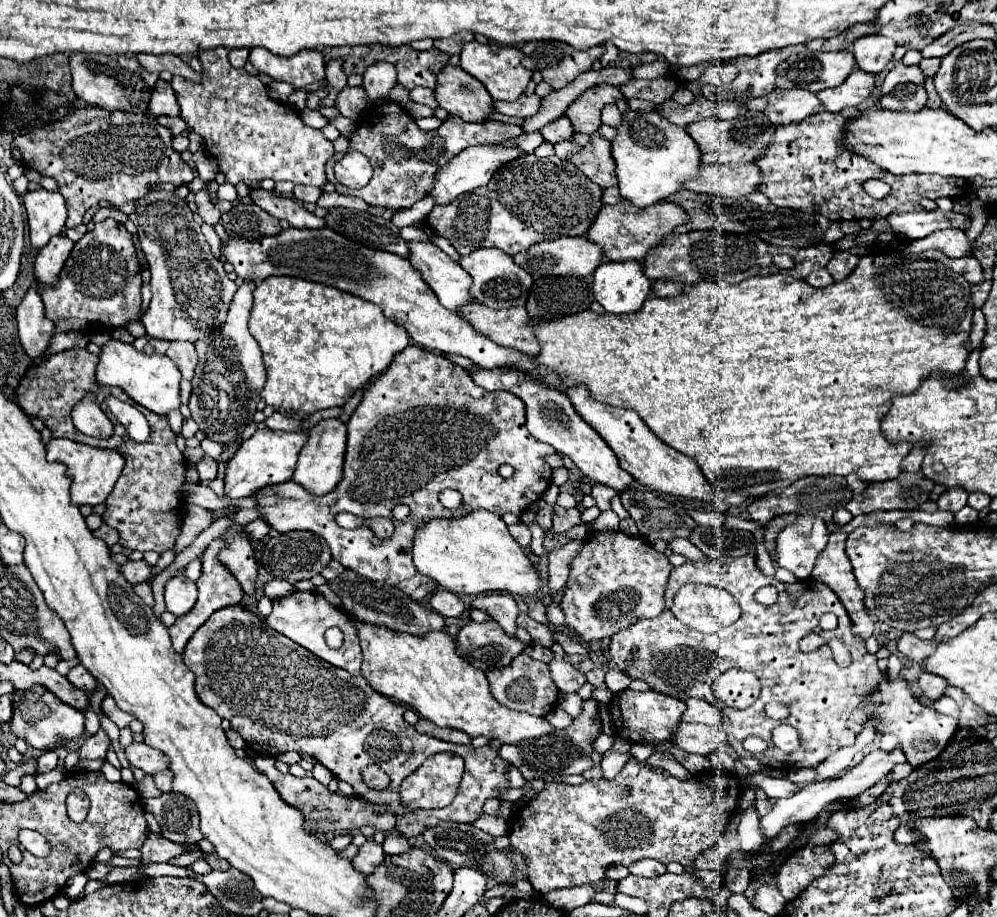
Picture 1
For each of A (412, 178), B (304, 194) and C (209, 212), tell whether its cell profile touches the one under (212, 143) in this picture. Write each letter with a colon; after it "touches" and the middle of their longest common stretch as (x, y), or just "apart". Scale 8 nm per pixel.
A: touches (325, 168)
B: touches (309, 185)
C: apart

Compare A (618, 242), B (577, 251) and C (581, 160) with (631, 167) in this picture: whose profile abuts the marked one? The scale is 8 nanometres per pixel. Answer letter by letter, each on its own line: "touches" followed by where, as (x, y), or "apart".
A: touches (640, 206)
B: apart
C: touches (614, 163)

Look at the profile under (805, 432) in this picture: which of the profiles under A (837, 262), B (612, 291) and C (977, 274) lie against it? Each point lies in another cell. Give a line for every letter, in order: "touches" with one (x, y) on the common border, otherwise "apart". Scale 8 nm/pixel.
A: touches (846, 276)
B: touches (629, 312)
C: touches (965, 279)

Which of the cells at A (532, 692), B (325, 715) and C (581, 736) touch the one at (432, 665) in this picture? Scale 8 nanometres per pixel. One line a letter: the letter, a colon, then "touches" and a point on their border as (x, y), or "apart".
A: touches (504, 704)
B: touches (390, 698)
C: touches (528, 739)

